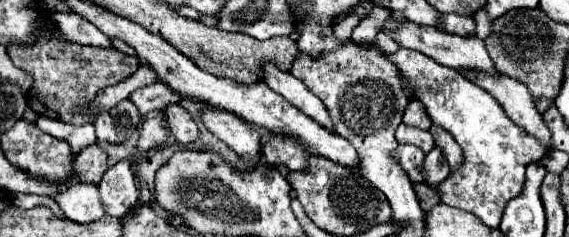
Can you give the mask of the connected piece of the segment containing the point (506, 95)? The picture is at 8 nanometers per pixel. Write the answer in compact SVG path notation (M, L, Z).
M464 74L464 76L468 76L474 84L488 90L502 104L512 122L516 122L532 136L536 136L548 148L548 152L552 150L550 130L544 124L542 114L536 110L536 104L522 82L516 82L504 74L500 74L500 78L488 78L488 74Z

